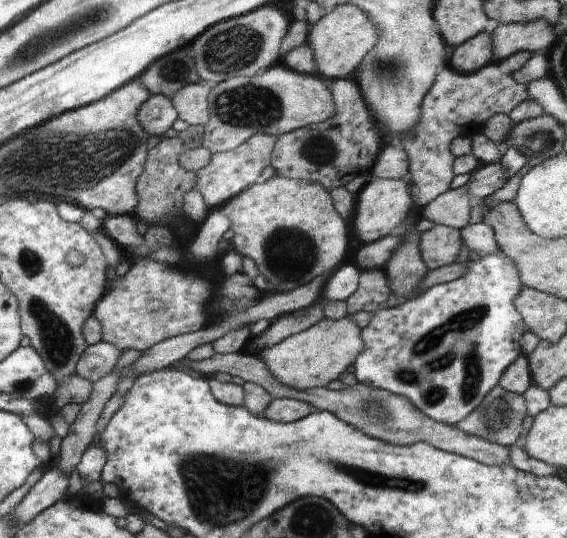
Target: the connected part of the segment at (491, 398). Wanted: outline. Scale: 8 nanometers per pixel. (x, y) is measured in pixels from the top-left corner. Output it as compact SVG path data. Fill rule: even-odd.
M498 385L489 392L489 395L481 401L481 404L465 420L460 421L455 426L462 429L466 435L474 435L490 443L510 448L517 445L518 439L524 435L522 422L526 415L527 405L524 396L506 391Z

